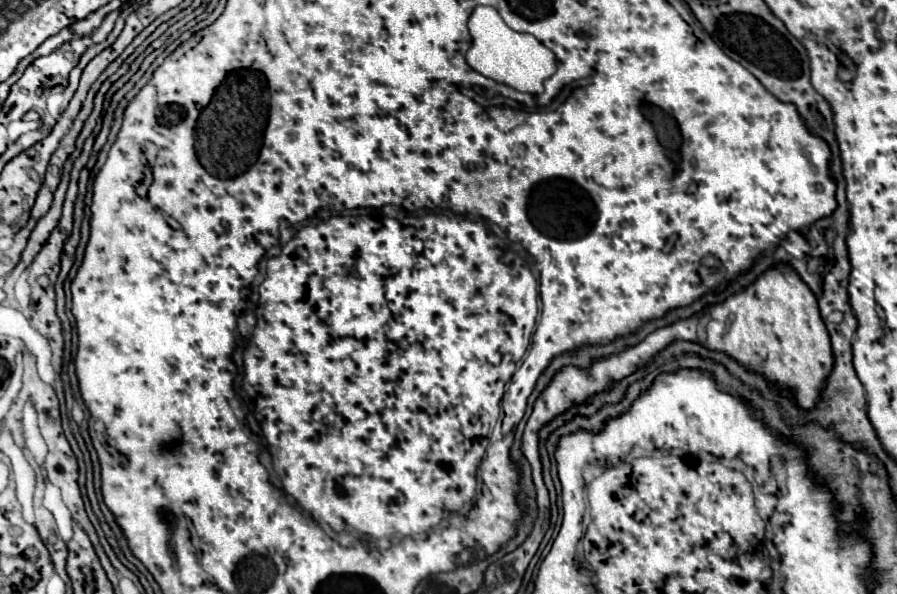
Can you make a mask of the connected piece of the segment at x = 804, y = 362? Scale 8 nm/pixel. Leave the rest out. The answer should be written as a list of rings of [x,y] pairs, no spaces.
[[[776,263],[740,293],[710,307],[704,345],[724,351],[752,372],[763,373],[780,387],[792,387],[800,407],[816,405],[834,365],[830,337],[810,287],[788,263]]]

